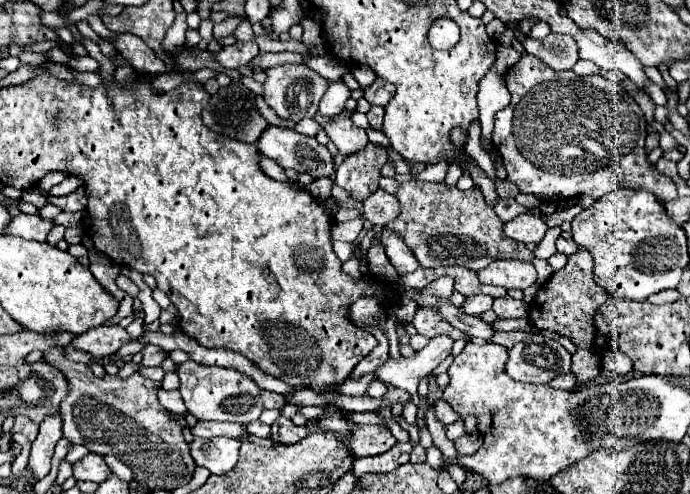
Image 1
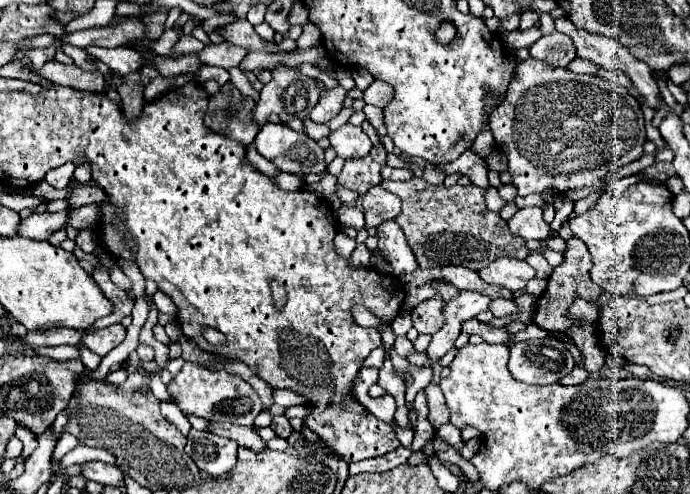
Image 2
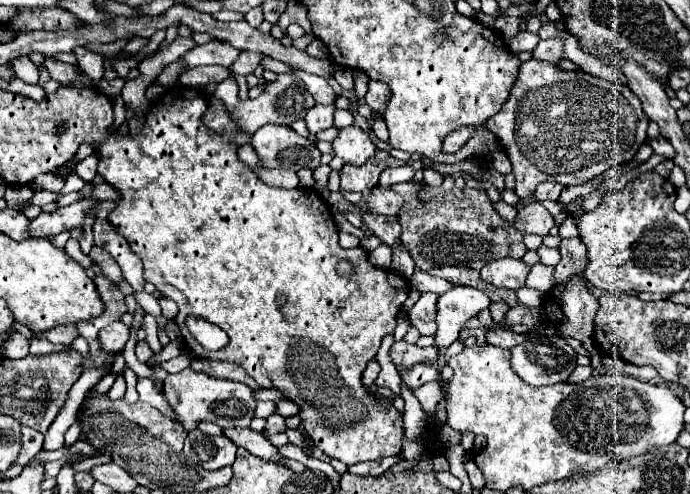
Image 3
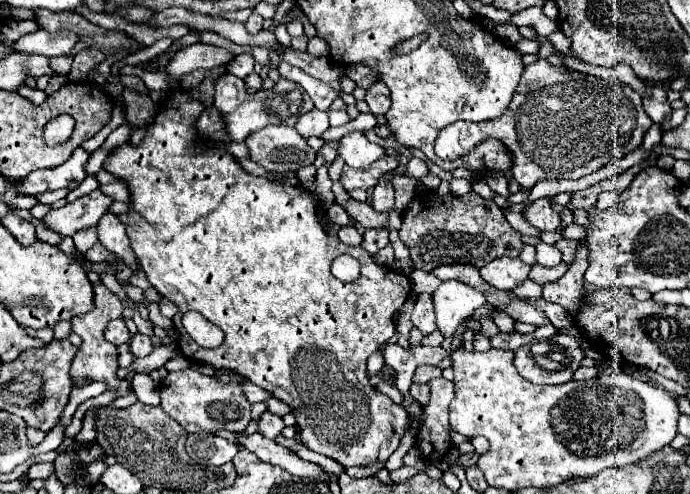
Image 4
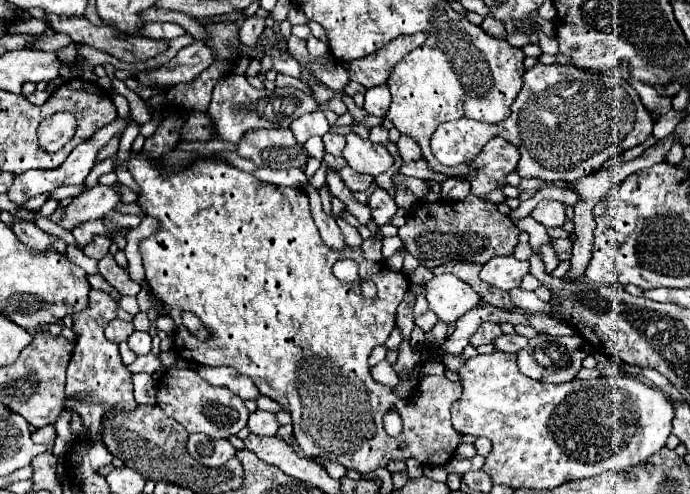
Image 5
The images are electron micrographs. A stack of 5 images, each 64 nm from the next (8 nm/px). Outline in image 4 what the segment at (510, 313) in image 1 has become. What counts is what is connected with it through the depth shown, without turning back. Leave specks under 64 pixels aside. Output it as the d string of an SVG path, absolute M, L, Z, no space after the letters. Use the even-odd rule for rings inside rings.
M496 312L494 324L500 328L500 332L506 332L506 334L514 332L514 320L506 312Z

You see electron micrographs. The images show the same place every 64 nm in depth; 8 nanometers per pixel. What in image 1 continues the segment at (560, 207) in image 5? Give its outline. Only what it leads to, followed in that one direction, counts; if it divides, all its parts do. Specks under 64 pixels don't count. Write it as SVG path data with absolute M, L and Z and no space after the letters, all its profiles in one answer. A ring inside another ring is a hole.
M528 210L528 212L524 212L524 214L520 214L514 220L504 224L506 236L510 236L514 240L520 240L524 244L540 242L544 238L546 230L548 230L548 224L542 220L540 214L536 214L532 210Z

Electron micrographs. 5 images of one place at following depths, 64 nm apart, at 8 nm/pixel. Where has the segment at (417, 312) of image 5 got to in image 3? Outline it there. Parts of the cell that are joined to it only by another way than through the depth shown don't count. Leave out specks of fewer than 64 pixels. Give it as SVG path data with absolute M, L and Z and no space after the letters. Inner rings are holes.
M424 292L408 312L410 324L418 328L420 334L436 334L436 300L436 294Z

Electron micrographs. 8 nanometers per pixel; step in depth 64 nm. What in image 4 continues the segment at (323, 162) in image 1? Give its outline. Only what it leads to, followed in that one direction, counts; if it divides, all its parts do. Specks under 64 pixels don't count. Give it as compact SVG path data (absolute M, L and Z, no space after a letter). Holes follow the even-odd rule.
M268 126L250 134L246 140L250 160L264 166L268 172L288 172L314 162L316 152L290 126Z

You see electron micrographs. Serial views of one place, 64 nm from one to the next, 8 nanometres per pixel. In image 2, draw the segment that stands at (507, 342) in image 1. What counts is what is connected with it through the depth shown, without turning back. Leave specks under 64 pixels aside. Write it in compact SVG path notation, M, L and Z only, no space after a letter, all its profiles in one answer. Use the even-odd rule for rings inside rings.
M530 324L524 332L514 334L514 336L512 336L512 340L514 340L514 342L518 342L518 340L528 340L528 338L544 338L546 334L548 334L546 330L540 330L536 324Z

